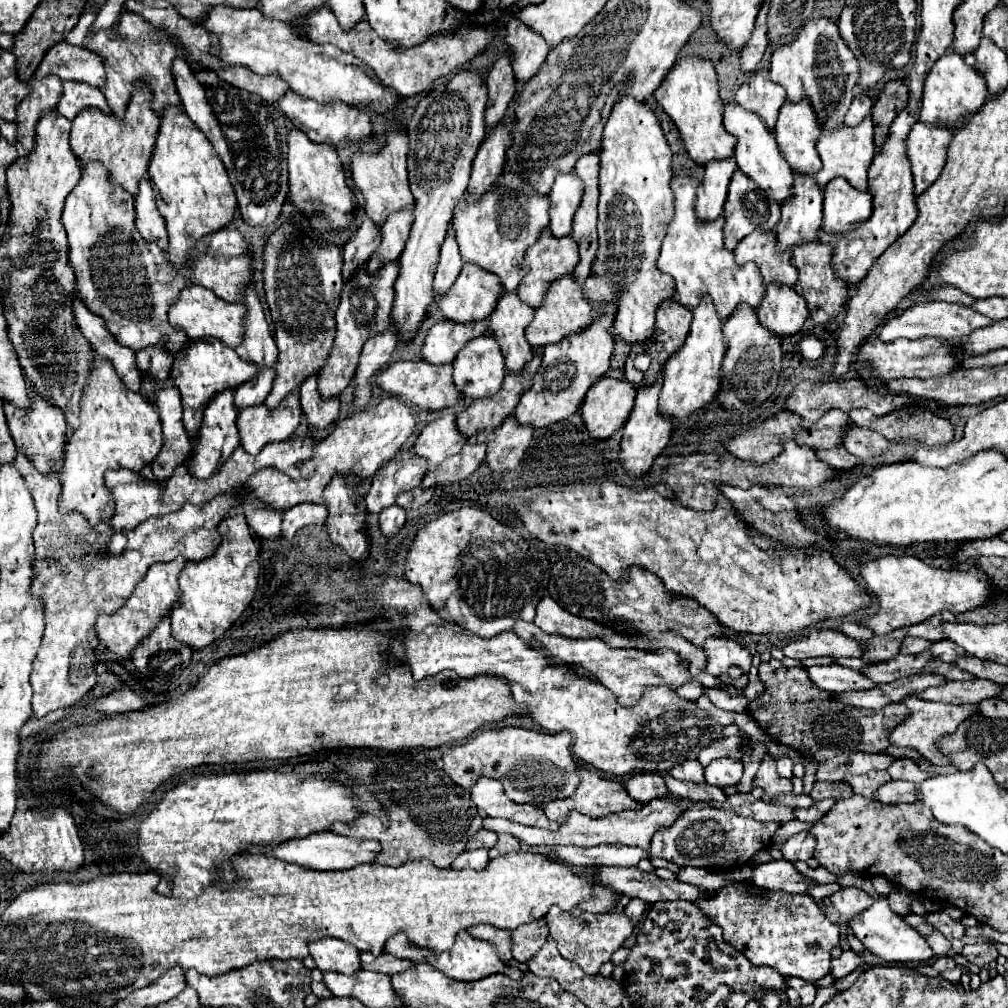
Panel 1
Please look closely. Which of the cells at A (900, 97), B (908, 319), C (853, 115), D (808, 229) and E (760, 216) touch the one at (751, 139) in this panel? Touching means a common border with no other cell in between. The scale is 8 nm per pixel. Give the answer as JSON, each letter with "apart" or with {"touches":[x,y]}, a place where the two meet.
{"A":"apart","B":"apart","C":"apart","D":{"touches":[791,189]},"E":{"touches":[758,185]}}

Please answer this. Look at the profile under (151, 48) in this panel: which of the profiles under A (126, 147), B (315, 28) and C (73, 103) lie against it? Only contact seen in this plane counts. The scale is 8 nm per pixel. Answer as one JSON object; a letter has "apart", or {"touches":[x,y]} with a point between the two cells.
{"A":{"touches":[130,96]},"B":"apart","C":{"touches":[105,99]}}

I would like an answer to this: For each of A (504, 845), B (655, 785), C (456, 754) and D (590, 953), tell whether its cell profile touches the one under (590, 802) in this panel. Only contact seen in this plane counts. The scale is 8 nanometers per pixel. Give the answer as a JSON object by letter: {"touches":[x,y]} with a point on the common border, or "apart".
{"A":"apart","B":{"touches":[631,795]},"C":{"touches":[566,796]},"D":"apart"}

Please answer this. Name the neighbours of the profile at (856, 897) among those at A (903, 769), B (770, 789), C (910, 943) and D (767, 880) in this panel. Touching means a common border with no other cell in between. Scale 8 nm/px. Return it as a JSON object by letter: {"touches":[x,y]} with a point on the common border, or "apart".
{"A":"apart","B":"apart","C":{"touches":[862,911]},"D":"apart"}

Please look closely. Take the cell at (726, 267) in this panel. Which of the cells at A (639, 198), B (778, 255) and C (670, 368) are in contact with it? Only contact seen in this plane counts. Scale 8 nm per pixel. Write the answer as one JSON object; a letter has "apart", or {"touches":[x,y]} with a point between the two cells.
{"A":{"touches":[664,236]},"B":{"touches":[751,262]},"C":{"touches":[713,304]}}

